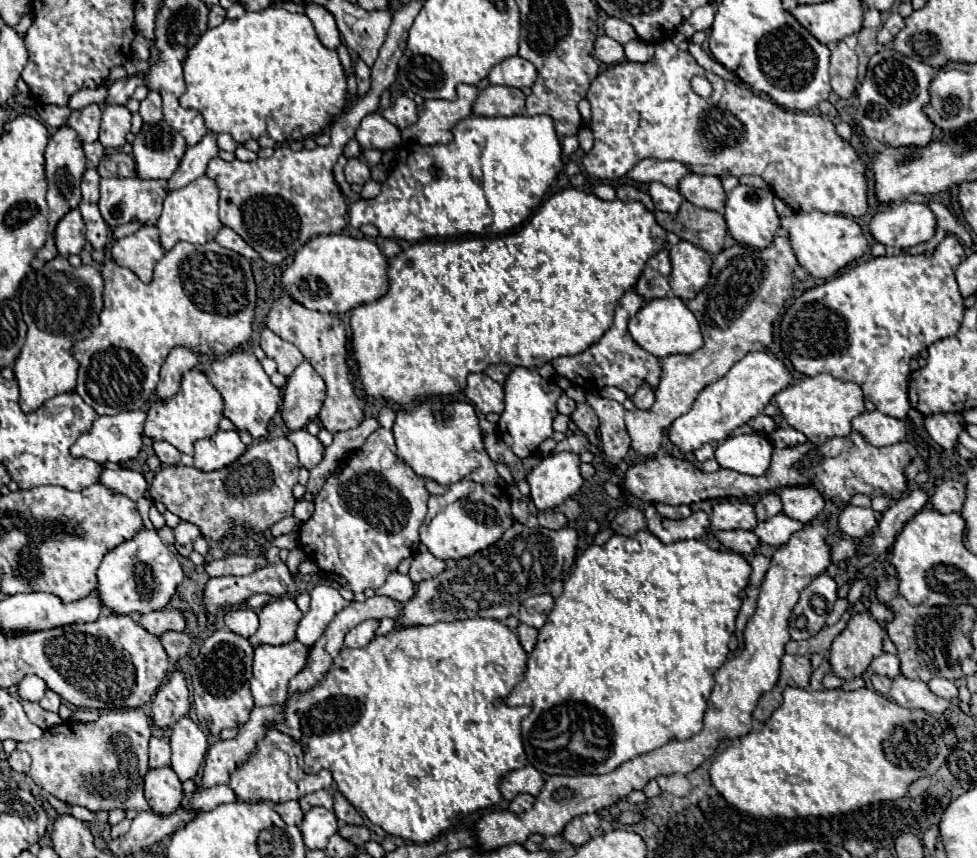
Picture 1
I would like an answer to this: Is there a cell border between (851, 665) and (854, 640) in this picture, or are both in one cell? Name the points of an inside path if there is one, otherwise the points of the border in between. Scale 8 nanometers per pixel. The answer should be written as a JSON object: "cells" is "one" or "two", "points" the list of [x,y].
{"cells":"one","points":[[852,653]]}

